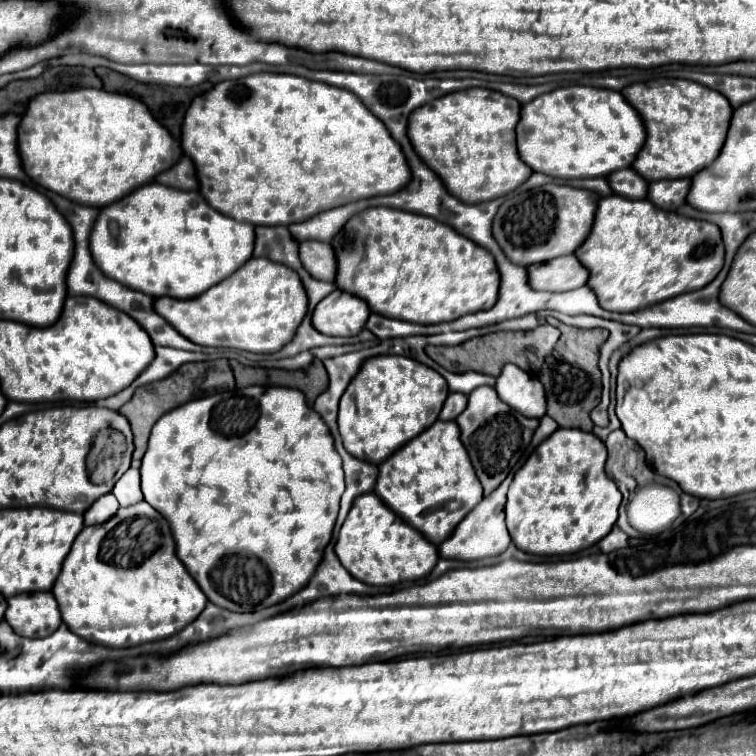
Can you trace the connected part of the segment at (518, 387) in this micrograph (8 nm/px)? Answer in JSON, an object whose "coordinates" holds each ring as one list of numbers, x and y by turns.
{"coordinates":[[515,364,503,366,495,390,505,404,511,404,511,408,523,412,523,416,541,418,545,414,547,404,543,384]]}

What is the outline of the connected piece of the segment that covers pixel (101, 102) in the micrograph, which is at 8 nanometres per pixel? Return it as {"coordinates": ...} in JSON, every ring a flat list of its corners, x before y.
{"coordinates":[[81,88,69,92,45,92,29,102,19,124,19,154,27,176,31,176,39,186,79,204,105,208,175,166,183,156,183,148,171,132,153,118,141,100,127,94]]}

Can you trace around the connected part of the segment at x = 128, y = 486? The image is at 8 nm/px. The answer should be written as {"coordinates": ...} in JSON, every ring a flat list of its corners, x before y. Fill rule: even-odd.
{"coordinates":[[129,468,115,484,113,494,117,496,121,506,131,506,143,500,143,492,141,492,141,484,139,484,139,470]]}

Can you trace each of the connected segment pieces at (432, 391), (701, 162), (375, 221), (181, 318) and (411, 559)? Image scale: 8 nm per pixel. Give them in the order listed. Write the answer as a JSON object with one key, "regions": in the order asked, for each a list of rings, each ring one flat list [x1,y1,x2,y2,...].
{"regions":[[[373,356,365,360,339,402,339,432,347,452,359,460,381,464,439,418,447,396,449,388,443,376,413,358]],[[659,78,651,82,631,84,623,88,621,94,633,104,633,108,637,108,647,128,645,146,633,162,633,168,645,180,655,182,691,178,715,162,725,144,733,116,733,108,721,92,691,80]],[[367,208,347,222,331,246,335,248,339,260,337,288,367,300,373,312,387,318,415,324,441,324,461,318,463,314,489,310,499,300,499,270,493,254,455,232,449,224,437,222,429,216,395,208]],[[267,258,247,260,247,264,239,268,235,276,229,276,227,280,223,280,223,284,217,284,215,288,209,288,203,294,205,296,197,296,195,300,167,300,167,296,163,300,155,300,155,308,159,308,159,314,169,324,175,324,175,328,179,328,183,336,201,346,223,346,257,354,271,354,293,340,299,324,303,322,309,310,309,298,299,274,291,272,291,268,287,268,285,264,275,264]],[[375,492,359,496,353,508,349,510,339,540,335,544,335,554,341,564,357,580,371,586,395,586,399,582,415,582,425,578,439,560,437,546,423,538,415,528,405,524,395,512,391,512]]]}

